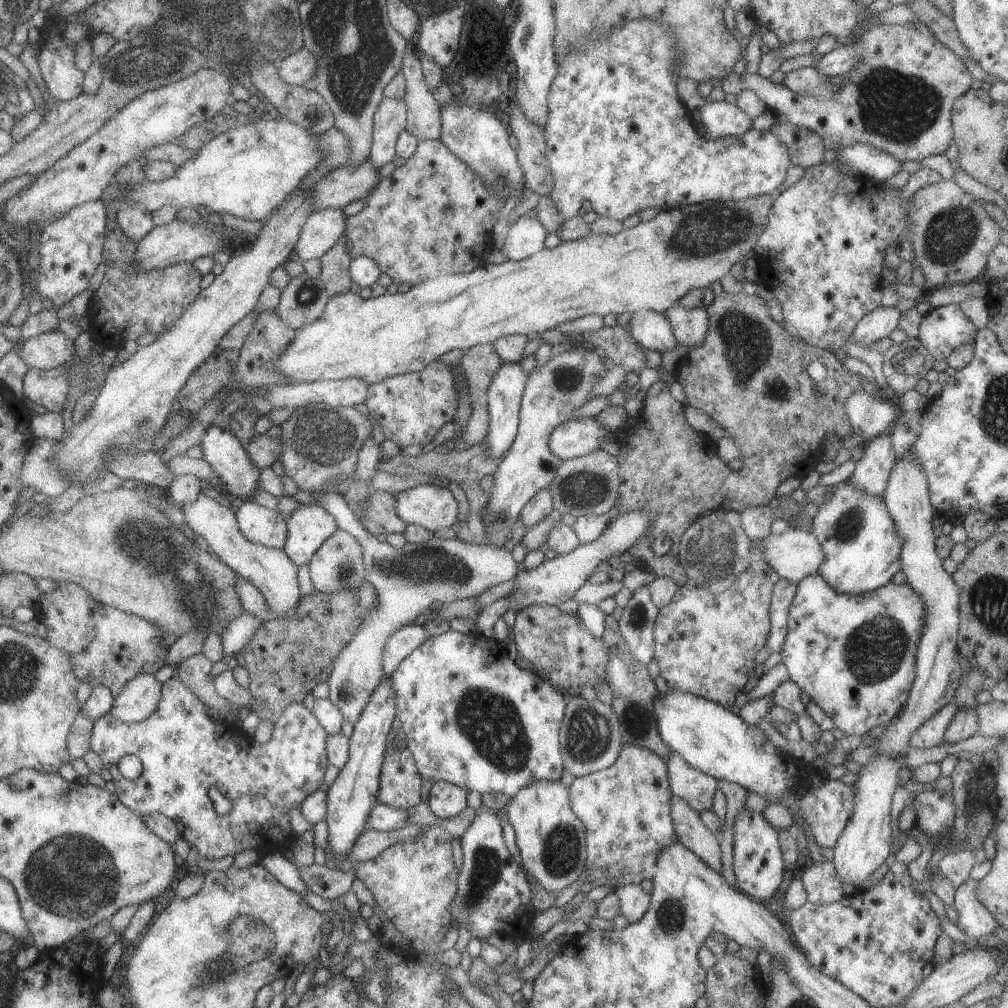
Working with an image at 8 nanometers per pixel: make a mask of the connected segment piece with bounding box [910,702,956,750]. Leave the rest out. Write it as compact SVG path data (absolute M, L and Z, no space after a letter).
M954 702L946 704L941 710L930 716L921 726L918 726L917 730L911 734L911 746L923 750L941 745L945 729L949 726L955 713L956 705Z

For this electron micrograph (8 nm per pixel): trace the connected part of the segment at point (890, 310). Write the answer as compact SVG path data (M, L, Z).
M881 304L859 319L851 332L851 340L857 345L868 348L868 344L888 336L898 327L900 312L895 307L883 307Z

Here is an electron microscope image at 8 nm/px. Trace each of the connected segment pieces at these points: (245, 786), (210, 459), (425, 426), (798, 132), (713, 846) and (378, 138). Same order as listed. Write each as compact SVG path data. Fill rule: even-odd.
M174 673L162 684L161 698L151 716L136 723L124 723L107 713L92 722L89 742L90 750L97 754L112 776L116 797L130 811L137 815L157 813L173 819L180 836L198 851L201 858L217 859L250 848L256 850L261 858L290 848L295 833L289 825L287 810L299 807L300 802L315 792L323 780L323 772L328 765L325 750L327 735L310 710L302 703L291 703L274 722L271 738L264 745L257 744L235 722L207 716L204 704ZM125 754L133 754L142 764L141 773L134 780L125 779L117 771L117 758ZM210 786L215 786L231 802L232 808L226 814L215 813L213 802L207 795Z
M211 424L203 433L199 445L202 448L202 458L217 473L220 481L219 490L234 494L236 496L235 504L246 500L259 488L258 476L260 470L253 466L251 459L248 458L246 450L243 448L243 444L230 430L226 431Z
M430 362L416 373L393 375L376 383L368 384L366 399L363 406L367 407L376 418L378 426L384 432L387 440L392 440L399 449L410 444L425 445L431 441L443 424L453 421L457 408L457 387L454 386L450 362Z
M776 121L769 130L787 147L790 156L790 165L784 178L785 188L801 180L805 168L823 161L825 140L808 128Z
M670 798L670 815L676 838L709 868L721 873L721 853L714 834L701 822L699 815L684 800Z
M383 97L372 116L372 143L368 156L377 170L396 157L396 140L405 125L405 101Z

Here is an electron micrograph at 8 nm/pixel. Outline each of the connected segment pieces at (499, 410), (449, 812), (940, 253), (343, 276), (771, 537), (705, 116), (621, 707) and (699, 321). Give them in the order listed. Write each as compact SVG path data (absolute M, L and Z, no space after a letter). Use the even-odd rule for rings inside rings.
M501 362L493 373L486 390L486 407L488 410L488 431L486 432L486 451L488 455L498 458L505 454L517 434L519 409L522 392L528 374L519 362Z
M445 781L434 782L428 792L427 806L439 818L450 819L457 816L463 808L468 806L466 794L468 791Z
M953 180L921 186L912 194L908 217L908 240L912 244L913 266L919 266L926 290L982 278L991 250L1000 242L1001 227L977 200Z
M341 236L327 252L318 258L320 264L318 279L329 297L349 291L351 286L352 280L348 271L351 258L347 254L347 248L347 239Z
M788 527L785 532L775 534L767 533L763 538L750 541L751 549L761 550L758 559L765 561L781 579L799 582L808 574L818 572L818 566L823 562L824 556L822 548L817 542L816 536L803 529Z
M724 100L703 103L694 114L696 122L705 126L713 138L741 136L751 129L752 118Z
M605 615L605 632L602 634L602 639L608 644L609 649L609 658L611 659L606 664L606 675L604 680L608 684L611 694L612 701L611 706L617 715L617 718L620 720L620 733L623 744L634 744L638 747L648 748L649 751L654 752L657 756L660 756L666 762L666 758L670 753L670 748L661 740L659 736L655 715L653 714L653 701L658 697L658 691L655 688L653 679L649 677L647 673L647 667L644 664L638 663L636 660L633 660L633 664L624 664L622 662L616 661L616 656L619 656L621 660L625 658L628 648L626 647L626 642L623 640L623 637L618 631L618 622L611 615Z
M675 302L663 312L677 343L691 348L702 343L708 327L708 316L703 307L685 310Z

